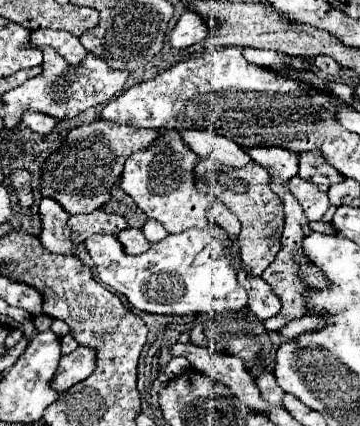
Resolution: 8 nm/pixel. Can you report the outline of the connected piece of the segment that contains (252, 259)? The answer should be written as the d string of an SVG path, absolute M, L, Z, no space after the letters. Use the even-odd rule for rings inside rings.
M202 159L196 167L196 181L202 193L220 199L232 213L238 215L242 231L238 235L238 261L252 275L262 275L264 269L276 259L280 251L280 235L284 227L284 209L280 197L270 189L270 175L258 163L232 169L224 167L216 159Z

